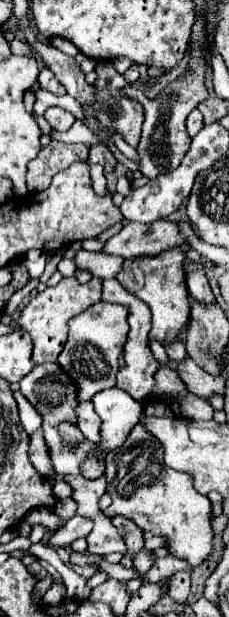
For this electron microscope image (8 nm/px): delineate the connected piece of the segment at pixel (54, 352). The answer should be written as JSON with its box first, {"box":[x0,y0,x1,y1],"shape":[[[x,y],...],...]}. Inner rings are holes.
{"box":[20,277,102,363],"shape":[[[74,277],[72,279],[62,279],[56,287],[46,287],[42,293],[38,293],[36,299],[30,299],[30,303],[22,309],[20,315],[20,325],[30,333],[34,341],[34,351],[32,359],[36,363],[46,363],[46,361],[56,361],[58,355],[64,349],[64,343],[68,339],[68,321],[76,317],[78,313],[86,311],[90,305],[100,301],[100,289],[102,281],[100,279],[90,279],[86,285],[78,283]]]}

